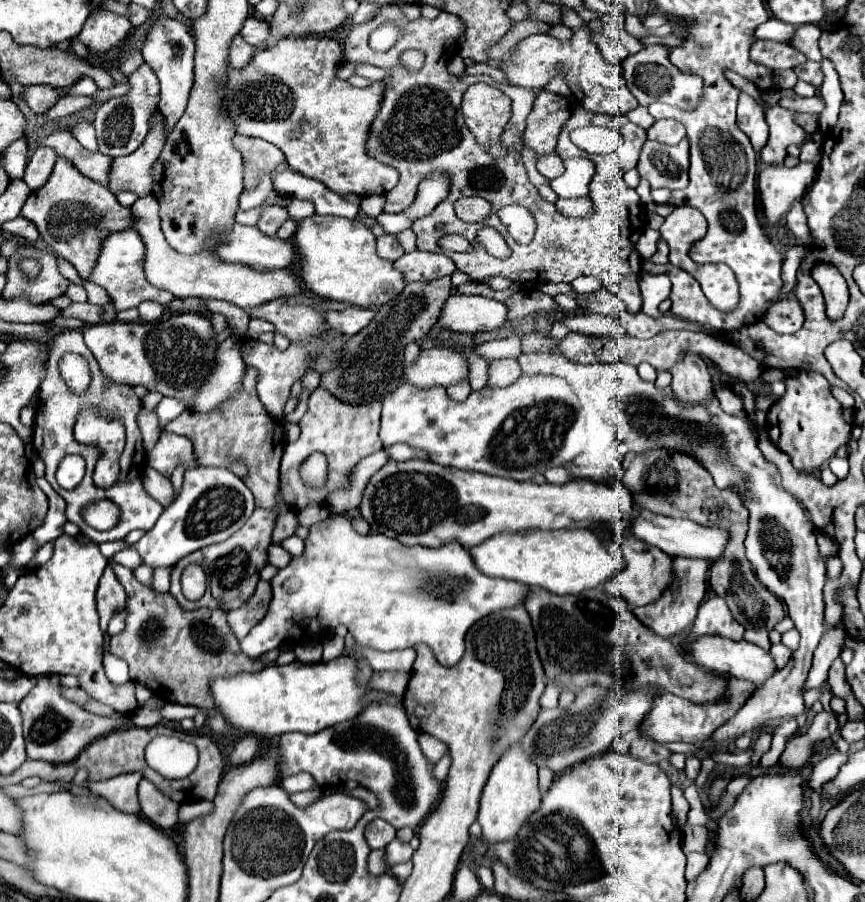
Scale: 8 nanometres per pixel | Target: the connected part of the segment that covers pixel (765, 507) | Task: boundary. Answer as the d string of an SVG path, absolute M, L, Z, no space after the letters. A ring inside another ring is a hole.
M520 354L518 362L522 366L522 374L524 376L534 376L534 374L546 374L546 376L560 376L564 380L568 380L572 392L576 394L576 400L580 404L580 438L588 442L586 450L579 454L572 464L574 466L588 466L583 471L580 478L586 478L595 482L605 481L609 476L622 480L624 475L623 460L626 454L644 454L650 450L678 450L682 452L682 442L686 438L696 438L702 442L710 442L708 452L710 454L686 454L692 456L694 460L698 460L714 478L714 484L718 488L728 488L728 490L736 490L742 496L744 506L750 512L750 530L746 536L746 556L750 558L758 580L778 598L782 598L788 606L788 616L792 618L796 630L800 632L800 646L798 650L792 654L790 662L778 670L774 676L770 676L762 688L758 688L748 700L746 704L740 708L740 712L728 720L728 724L720 726L712 738L716 742L726 742L726 740L734 740L750 730L760 728L766 720L780 720L780 718L797 717L806 712L804 705L804 682L810 670L810 662L812 662L812 652L818 646L820 636L824 634L824 600L822 600L822 588L824 588L824 576L826 576L826 562L820 558L818 554L818 544L816 544L816 526L806 518L804 508L800 508L800 502L782 486L782 476L780 470L776 468L776 464L772 464L770 460L764 458L762 450L758 448L758 438L754 428L750 428L748 420L736 416L736 414L728 414L722 410L718 398L716 398L716 390L720 388L718 384L714 384L712 396L704 402L680 402L672 388L658 388L654 382L646 382L638 376L636 366L624 364L624 362L614 362L614 364L574 364L570 360L566 360L560 354ZM764 520L774 520L780 526L780 534L784 536L772 536L772 530L766 526Z

